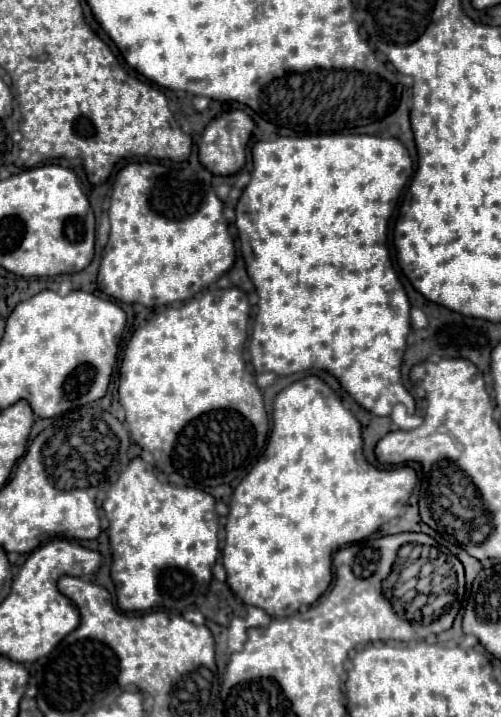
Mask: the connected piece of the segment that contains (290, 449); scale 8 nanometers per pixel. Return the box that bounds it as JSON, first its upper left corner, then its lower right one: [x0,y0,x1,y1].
[223,375,417,617]

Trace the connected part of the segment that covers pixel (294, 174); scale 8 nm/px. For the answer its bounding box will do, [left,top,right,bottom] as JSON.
[235,135,415,415]

